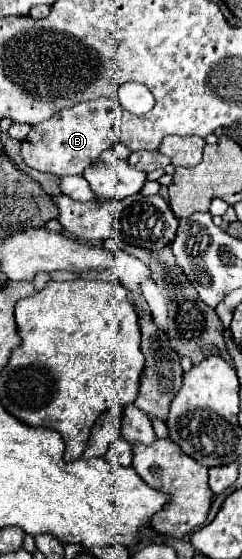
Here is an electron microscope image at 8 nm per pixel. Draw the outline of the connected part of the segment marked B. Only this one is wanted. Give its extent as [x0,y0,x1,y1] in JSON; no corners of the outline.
[21,99,123,177]

